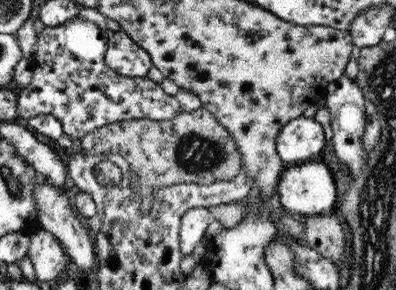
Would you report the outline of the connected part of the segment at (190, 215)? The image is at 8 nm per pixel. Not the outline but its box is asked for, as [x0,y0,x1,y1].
[179,207,211,256]

